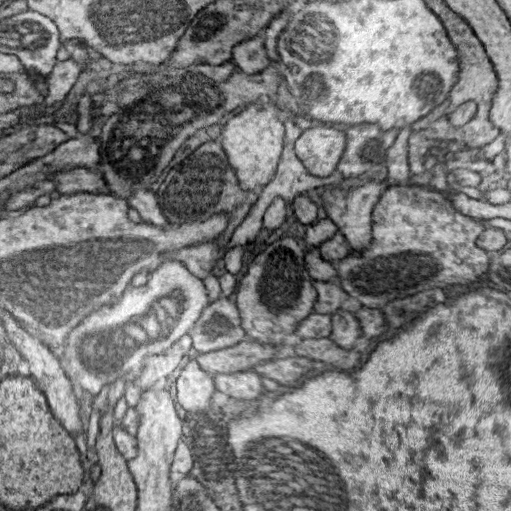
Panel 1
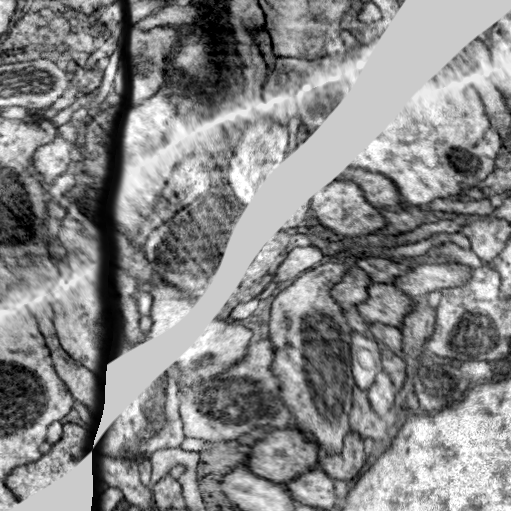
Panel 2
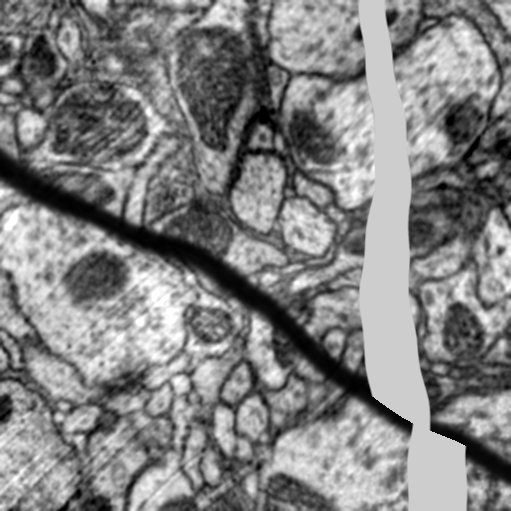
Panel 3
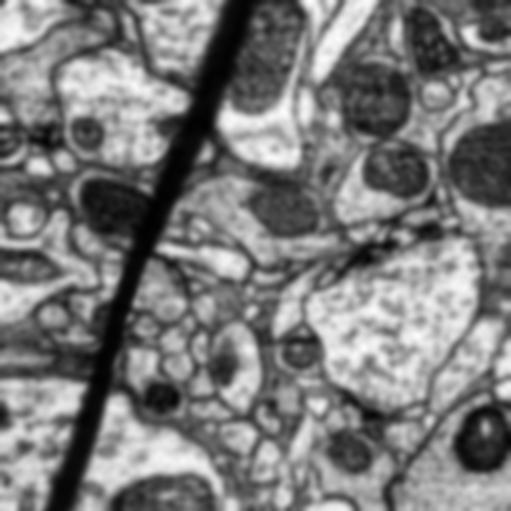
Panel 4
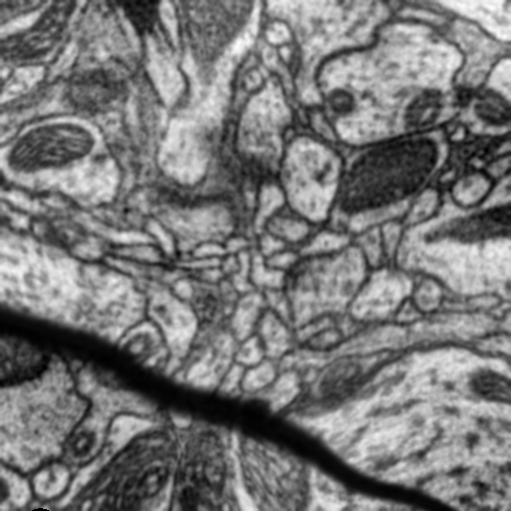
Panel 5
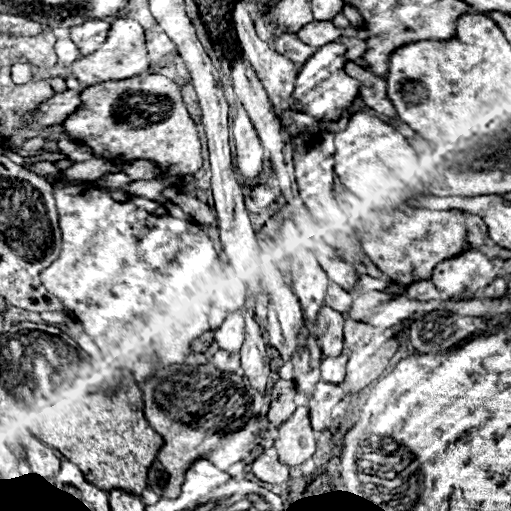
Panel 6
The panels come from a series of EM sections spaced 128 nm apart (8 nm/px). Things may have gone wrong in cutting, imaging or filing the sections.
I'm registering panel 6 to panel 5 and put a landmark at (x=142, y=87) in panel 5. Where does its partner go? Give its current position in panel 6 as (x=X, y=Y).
(x=212, y=56)

